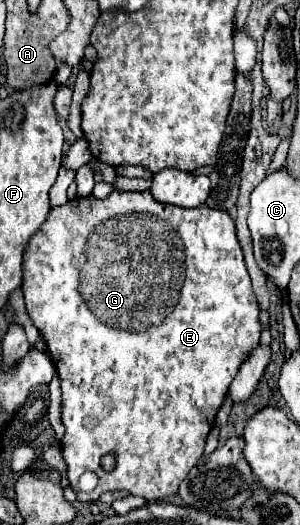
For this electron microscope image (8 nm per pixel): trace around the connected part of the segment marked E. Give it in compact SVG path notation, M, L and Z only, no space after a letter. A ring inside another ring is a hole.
M114 189L106 199L96 199L96 197L76 197L76 199L72 199L72 201L68 201L68 203L64 203L64 205L60 205L60 207L52 207L50 209L50 213L48 213L48 217L46 217L46 221L42 223L42 227L38 229L38 233L34 235L34 237L30 237L30 243L28 243L28 247L26 247L26 253L24 253L24 261L22 261L24 265L22 265L22 271L24 271L24 275L22 275L22 293L26 295L26 311L28 311L28 315L30 315L30 319L32 319L32 323L36 325L36 329L40 331L40 335L44 337L44 343L46 343L46 353L50 355L50 361L54 361L54 367L56 367L56 373L58 373L58 377L60 377L60 385L62 385L62 423L64 423L64 427L66 427L66 433L64 433L64 437L62 437L62 453L64 453L64 459L66 459L66 465L68 465L68 481L70 481L70 485L72 485L72 489L78 489L78 479L80 479L80 475L84 473L84 471L92 471L92 473L96 473L98 475L98 485L94 487L94 491L90 491L90 493L82 493L80 489L76 491L76 495L78 495L78 499L80 501L98 501L98 497L102 495L102 493L106 493L106 491L116 491L116 489L126 489L126 491L130 491L132 495L140 495L140 497L144 497L146 501L158 501L158 499L164 499L164 497L170 497L170 495L174 495L176 491L178 491L178 485L186 479L186 475L188 475L188 471L196 465L196 461L202 457L202 453L204 453L204 441L206 441L206 435L210 433L210 429L214 427L214 417L216 417L216 413L218 413L218 409L220 409L220 405L222 405L222 401L224 401L224 397L226 397L226 393L228 393L228 385L232 383L232 379L236 377L236 373L238 373L238 369L240 369L240 365L242 365L242 361L248 357L248 353L250 353L250 349L252 347L256 347L258 345L258 341L260 341L260 319L258 319L258 313L260 313L260 307L258 307L258 301L256 301L256 295L252 293L252 285L250 285L250 277L248 277L248 271L246 271L246 265L244 265L244 257L242 257L242 249L240 249L240 243L238 243L238 239L236 239L236 229L234 229L234 221L232 221L232 217L226 213L226 211L220 211L220 209L210 209L208 205L200 205L200 207L196 207L196 209L182 209L182 207L176 207L176 205L166 205L166 203L158 203L158 201L154 201L154 197L152 197L152 193L150 191L142 191L142 193L130 193L130 191L118 191L118 189ZM140 213L144 213L144 215L152 215L152 217L160 217L164 223L170 223L170 227L172 229L166 229L166 225L158 225L158 221L134 221L134 217L122 217L122 221L108 221L108 219L112 219L112 217L120 217L120 215L140 215ZM174 233L174 237L178 237L178 245L182 245L182 281L174 281L174 285L178 285L178 301L174 301L174 309L170 309L170 313L166 313L166 321L158 321L158 325L146 325L146 329L142 329L142 333L130 333L130 329L114 329L114 325L106 325L106 321L98 321L98 317L94 317L94 309L90 309L90 305L86 305L86 297L82 297L82 279L86 279L86 275L88 273L106 273L106 271L112 271L112 273L128 273L130 271L130 261L134 261L134 255L130 255L130 253L138 253L138 257L144 257L144 243L150 243L150 239L154 237L154 235L172 235ZM126 237L136 237L136 249L132 249L134 245L126 245ZM110 241L112 241L112 245L116 245L116 247L122 247L122 249L112 249L112 253L110 253L110 265L108 263L104 263L104 257L108 255L106 251L102 253L100 249L110 249ZM116 251L128 251L128 255L130 255L130 259L126 261L126 257L124 257L124 253L120 253L120 257L118 257L118 261L116 261ZM106 453L116 453L116 467L110 471L110 473L106 473L104 469L102 469L102 465L100 465L100 459L106 455Z

